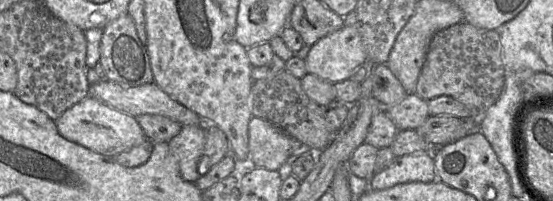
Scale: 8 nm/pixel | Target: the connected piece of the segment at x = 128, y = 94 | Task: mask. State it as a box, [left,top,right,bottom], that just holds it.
[89,79,204,126]

